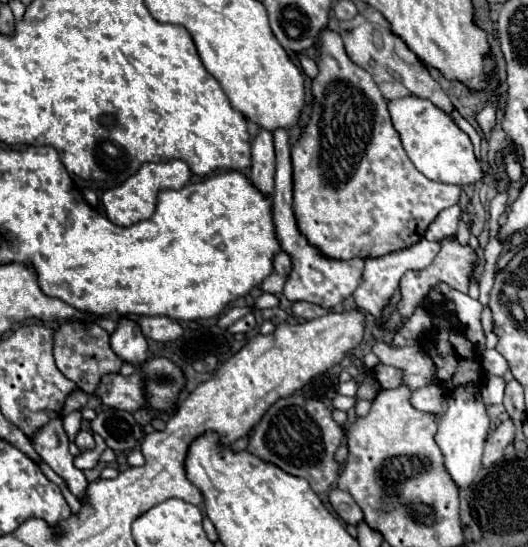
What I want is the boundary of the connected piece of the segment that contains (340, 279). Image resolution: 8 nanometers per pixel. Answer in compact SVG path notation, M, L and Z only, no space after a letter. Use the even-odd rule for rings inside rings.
M277 128L275 136L275 154L277 154L277 172L275 172L275 192L273 192L273 222L277 230L277 238L281 242L283 252L293 258L293 270L285 284L285 298L291 302L311 302L321 308L335 308L347 296L353 294L355 286L361 282L363 272L363 258L349 258L349 260L335 260L325 256L319 248L309 244L305 234L299 230L295 208L293 208L293 166L291 166L291 144L289 144L289 130Z

